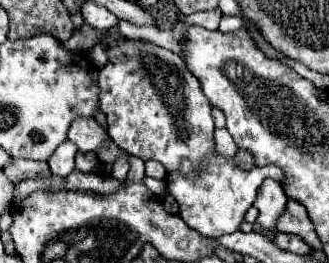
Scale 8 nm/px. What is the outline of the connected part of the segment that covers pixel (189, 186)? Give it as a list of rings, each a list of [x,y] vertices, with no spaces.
[[[215,148],[207,156],[207,164],[195,168],[189,160],[183,160],[181,168],[177,172],[169,172],[165,178],[167,192],[177,200],[179,204],[179,216],[207,238],[219,238],[223,234],[237,232],[245,212],[253,206],[257,190],[265,178],[277,178],[283,182],[283,170],[275,166],[263,166],[257,170],[241,170],[235,160],[227,160],[221,156]]]

